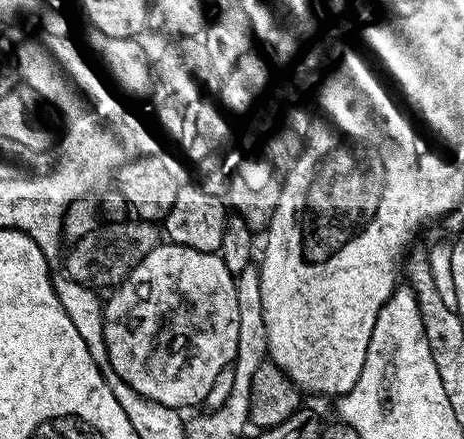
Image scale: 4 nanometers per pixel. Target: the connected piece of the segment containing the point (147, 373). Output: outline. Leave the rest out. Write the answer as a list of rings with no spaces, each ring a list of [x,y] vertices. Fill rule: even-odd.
[[[174,241],[152,242],[149,253],[133,265],[127,276],[106,292],[107,300],[99,303],[99,328],[105,361],[141,401],[162,411],[182,413],[200,406],[208,398],[210,386],[227,354],[236,350],[237,285],[225,273],[218,255],[181,245]]]

